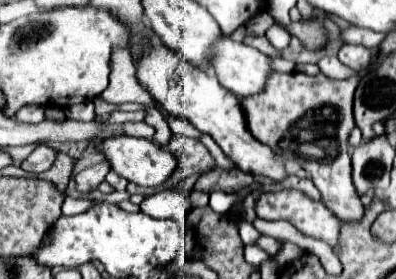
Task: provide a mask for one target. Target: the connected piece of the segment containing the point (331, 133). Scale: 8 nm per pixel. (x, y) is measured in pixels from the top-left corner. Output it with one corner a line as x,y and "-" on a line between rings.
273,72
259,94
239,98
251,134
259,142
271,146
281,158
299,162
321,192
323,204
341,220
359,220
363,216
363,204
359,194
355,194
351,180
351,146
347,142
355,128
353,92
357,84
357,76
331,80
323,74
307,76
303,72

